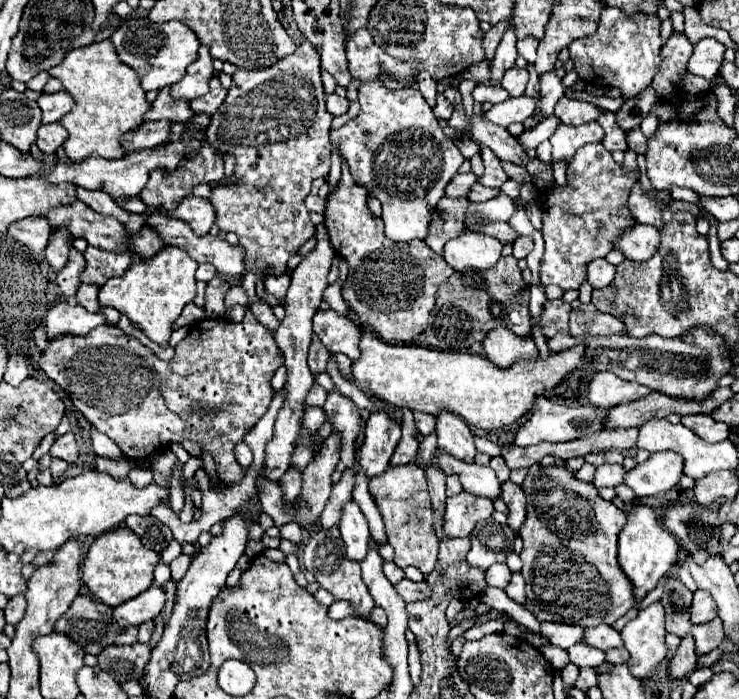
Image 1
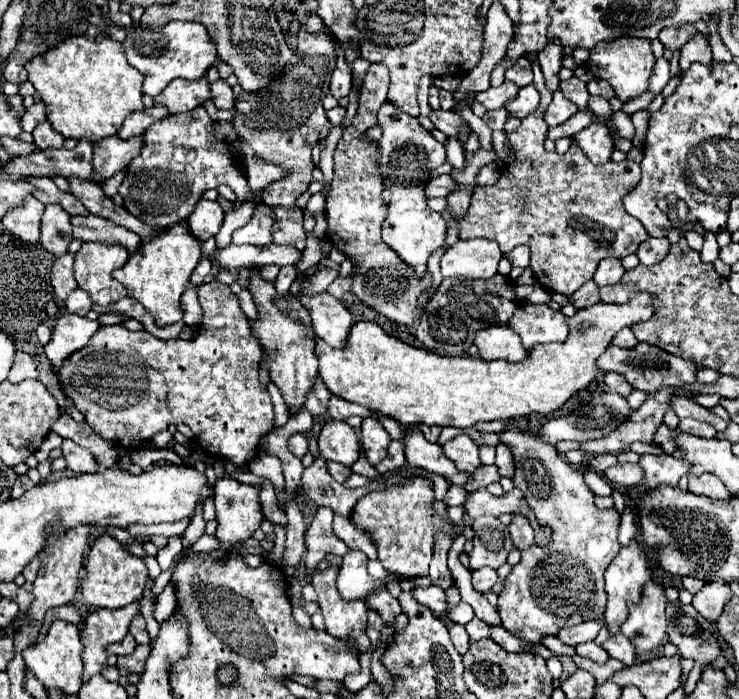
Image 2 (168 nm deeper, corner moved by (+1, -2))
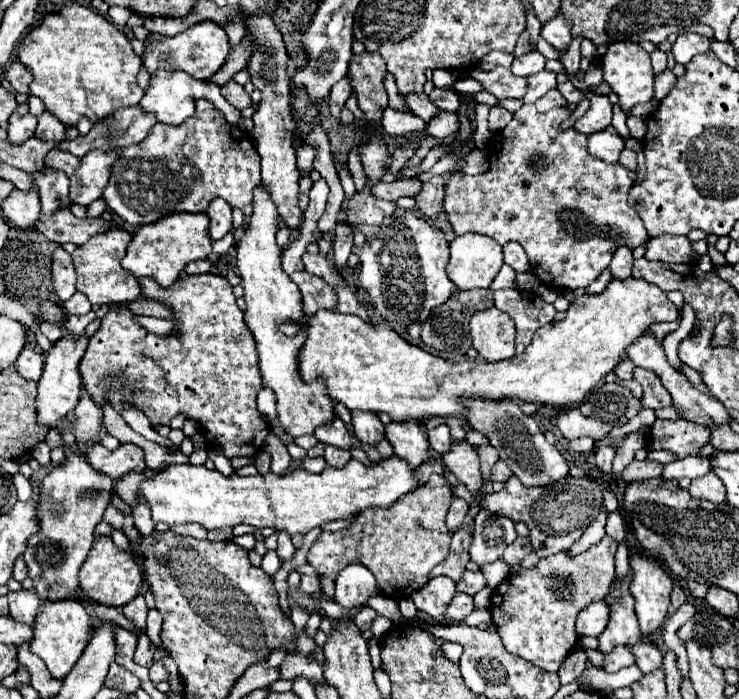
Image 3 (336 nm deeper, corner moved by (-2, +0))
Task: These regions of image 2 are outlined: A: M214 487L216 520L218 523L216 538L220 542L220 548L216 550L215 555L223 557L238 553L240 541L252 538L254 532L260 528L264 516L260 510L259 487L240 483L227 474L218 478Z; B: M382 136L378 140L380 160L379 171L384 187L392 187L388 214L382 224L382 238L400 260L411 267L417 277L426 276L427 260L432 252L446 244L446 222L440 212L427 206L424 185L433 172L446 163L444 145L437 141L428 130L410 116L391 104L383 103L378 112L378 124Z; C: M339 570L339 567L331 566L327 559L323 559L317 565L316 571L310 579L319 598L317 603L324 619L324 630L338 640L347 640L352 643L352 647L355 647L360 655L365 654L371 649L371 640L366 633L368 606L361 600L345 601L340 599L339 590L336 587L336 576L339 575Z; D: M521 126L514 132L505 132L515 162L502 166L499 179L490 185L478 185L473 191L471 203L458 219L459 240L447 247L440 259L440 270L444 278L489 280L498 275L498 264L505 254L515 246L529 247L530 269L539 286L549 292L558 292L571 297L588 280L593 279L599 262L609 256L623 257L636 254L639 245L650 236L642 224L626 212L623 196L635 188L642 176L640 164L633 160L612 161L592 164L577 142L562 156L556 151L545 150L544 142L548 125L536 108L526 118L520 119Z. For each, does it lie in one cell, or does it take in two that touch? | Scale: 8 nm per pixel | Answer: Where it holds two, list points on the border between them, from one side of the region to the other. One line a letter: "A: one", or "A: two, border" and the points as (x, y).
A: one
B: one
C: one
D: two, border (459, 239), (472, 237), (493, 239), (504, 255)

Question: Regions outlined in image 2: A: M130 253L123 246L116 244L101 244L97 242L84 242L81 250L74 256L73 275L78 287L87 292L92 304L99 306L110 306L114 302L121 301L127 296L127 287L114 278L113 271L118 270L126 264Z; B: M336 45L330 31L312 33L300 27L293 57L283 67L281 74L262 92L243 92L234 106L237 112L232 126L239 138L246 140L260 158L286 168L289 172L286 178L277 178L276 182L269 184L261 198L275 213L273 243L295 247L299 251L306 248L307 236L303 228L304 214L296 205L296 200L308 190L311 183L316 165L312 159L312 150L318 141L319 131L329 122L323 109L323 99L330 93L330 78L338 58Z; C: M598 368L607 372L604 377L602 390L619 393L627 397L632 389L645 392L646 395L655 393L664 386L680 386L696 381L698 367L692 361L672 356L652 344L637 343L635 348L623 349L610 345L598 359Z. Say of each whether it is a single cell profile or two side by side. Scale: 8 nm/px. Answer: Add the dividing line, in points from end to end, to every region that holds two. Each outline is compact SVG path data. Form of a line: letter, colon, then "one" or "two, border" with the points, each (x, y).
A: one
B: one
C: two, border (607, 373), (609, 371), (618, 371), (632, 388)

